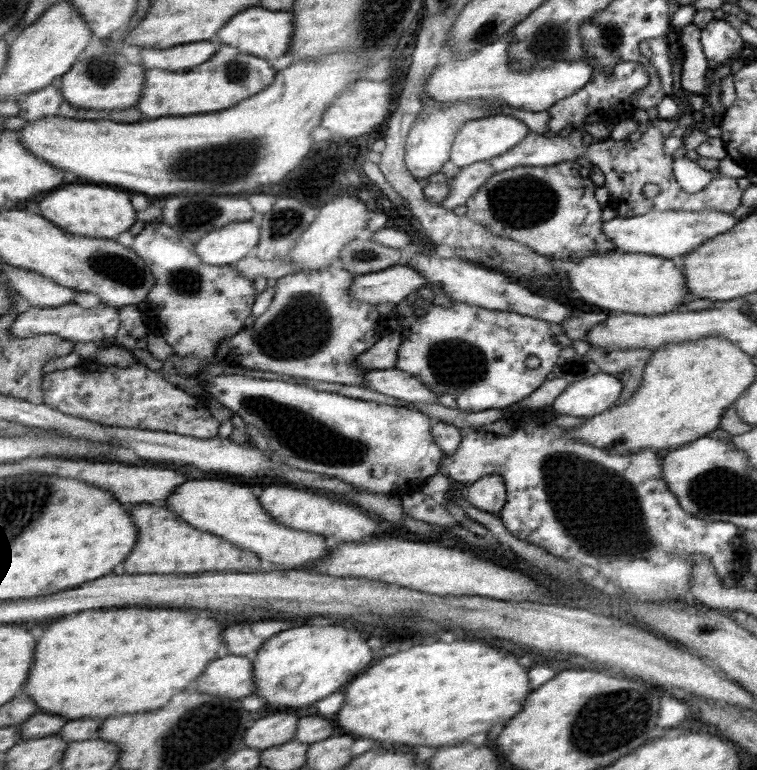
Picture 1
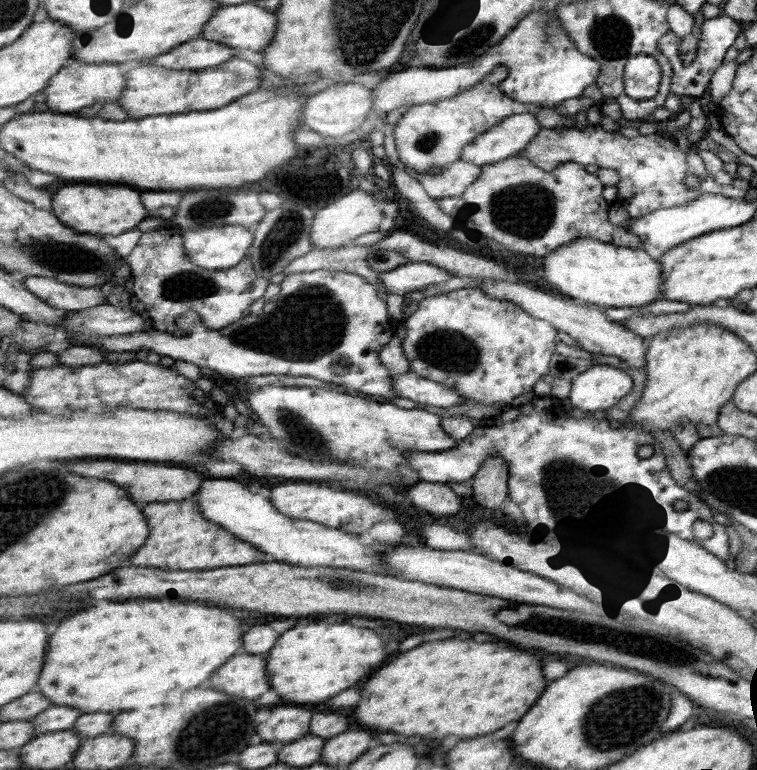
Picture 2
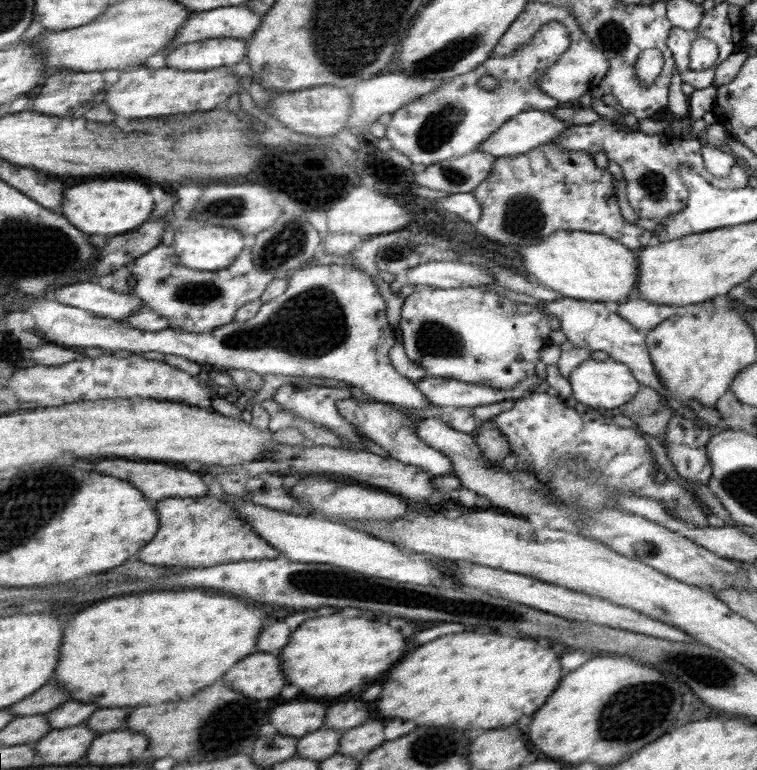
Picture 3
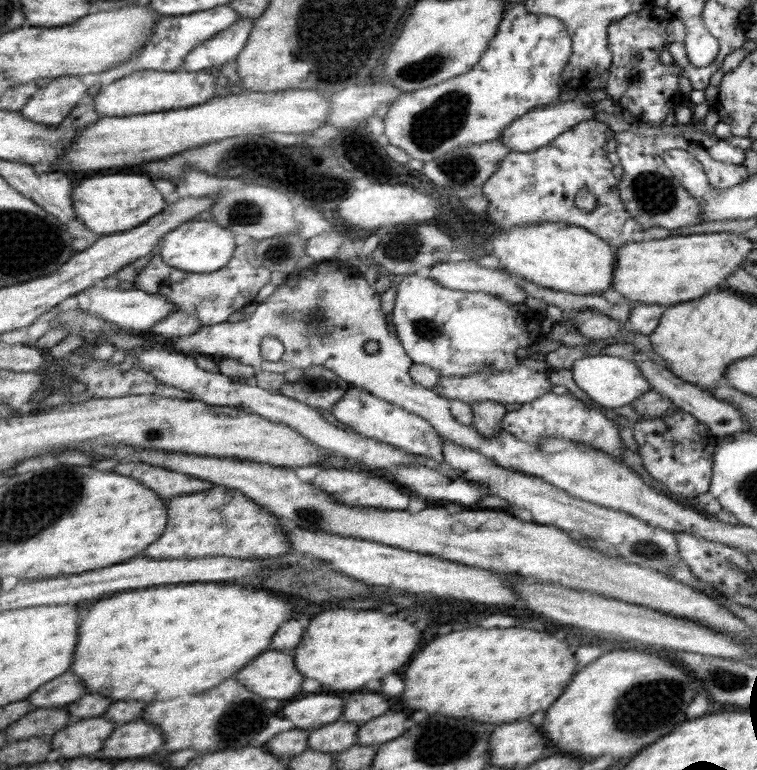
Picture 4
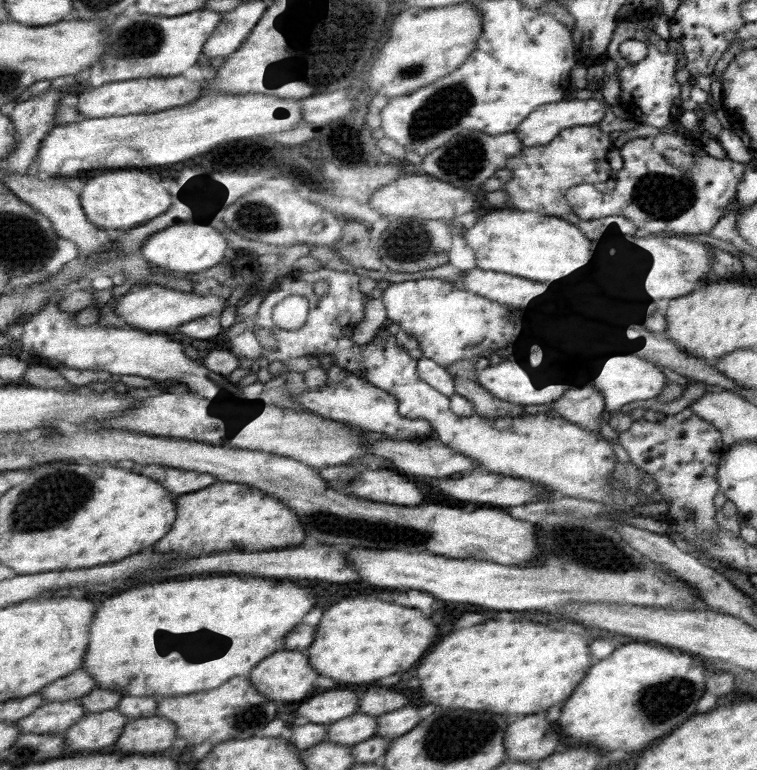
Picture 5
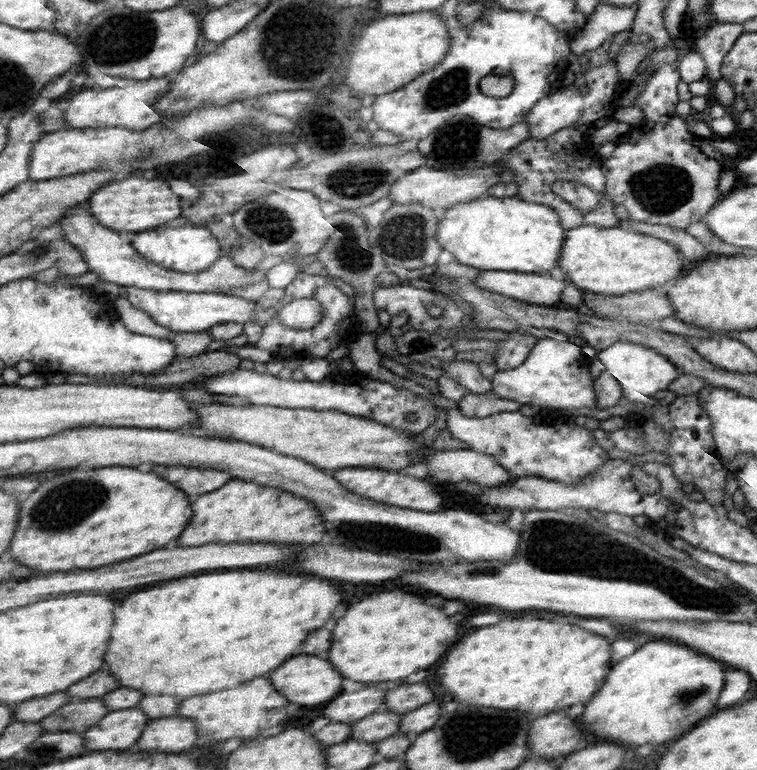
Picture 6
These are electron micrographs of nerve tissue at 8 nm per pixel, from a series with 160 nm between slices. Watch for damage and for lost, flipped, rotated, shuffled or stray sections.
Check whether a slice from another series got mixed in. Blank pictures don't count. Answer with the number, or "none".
none

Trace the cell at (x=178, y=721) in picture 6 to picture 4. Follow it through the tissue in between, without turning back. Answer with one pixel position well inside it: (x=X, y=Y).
(x=134, y=741)

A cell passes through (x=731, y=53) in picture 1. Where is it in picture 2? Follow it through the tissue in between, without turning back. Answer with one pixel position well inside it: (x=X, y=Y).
(x=718, y=34)

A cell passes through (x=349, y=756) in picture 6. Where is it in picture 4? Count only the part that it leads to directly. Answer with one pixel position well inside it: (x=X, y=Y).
(x=313, y=767)

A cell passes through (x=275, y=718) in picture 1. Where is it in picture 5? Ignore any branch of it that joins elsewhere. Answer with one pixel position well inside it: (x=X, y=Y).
(x=333, y=706)

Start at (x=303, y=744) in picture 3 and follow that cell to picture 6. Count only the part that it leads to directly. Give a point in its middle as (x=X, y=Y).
(x=380, y=727)

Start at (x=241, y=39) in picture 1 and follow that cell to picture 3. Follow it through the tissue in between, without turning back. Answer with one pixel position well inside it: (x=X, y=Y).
(x=242, y=23)

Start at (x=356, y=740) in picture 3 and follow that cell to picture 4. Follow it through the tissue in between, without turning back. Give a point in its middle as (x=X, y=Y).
(x=388, y=728)

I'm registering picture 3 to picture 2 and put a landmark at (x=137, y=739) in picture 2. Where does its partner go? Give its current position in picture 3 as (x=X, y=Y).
(x=137, y=739)

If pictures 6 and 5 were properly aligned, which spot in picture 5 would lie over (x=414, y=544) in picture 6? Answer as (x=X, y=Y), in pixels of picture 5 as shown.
(x=407, y=539)

